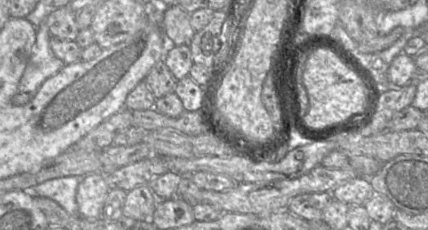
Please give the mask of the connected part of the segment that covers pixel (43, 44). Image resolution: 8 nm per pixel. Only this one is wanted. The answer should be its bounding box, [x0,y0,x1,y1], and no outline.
[19,23,65,94]

